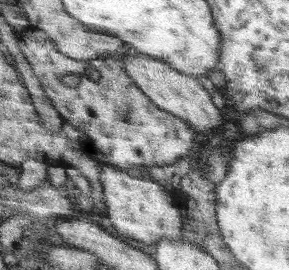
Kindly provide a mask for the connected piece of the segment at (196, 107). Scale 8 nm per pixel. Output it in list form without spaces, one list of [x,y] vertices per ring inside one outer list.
[[[128,47],[126,54],[122,56],[122,65],[126,65],[126,73],[134,80],[136,86],[141,87],[142,93],[160,108],[173,113],[176,117],[182,117],[190,125],[194,126],[194,131],[203,137],[214,131],[214,127],[221,129],[220,123],[224,125],[224,117],[218,113],[214,107],[210,95],[206,89],[202,89],[196,79],[180,73],[173,66],[166,62],[161,62],[158,58],[141,54],[140,52]]]

